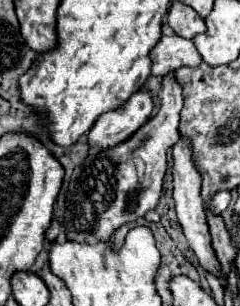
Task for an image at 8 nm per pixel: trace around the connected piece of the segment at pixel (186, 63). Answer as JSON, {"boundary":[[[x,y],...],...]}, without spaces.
{"boundary":[[[164,35],[150,51],[152,75],[166,75],[178,67],[200,67],[202,57],[198,55],[192,41],[180,35]]]}

